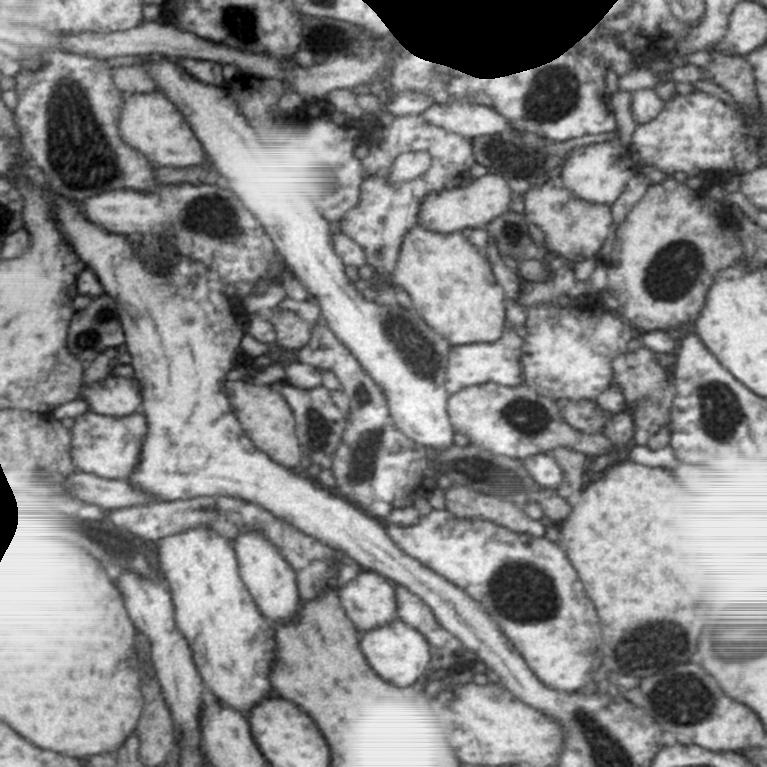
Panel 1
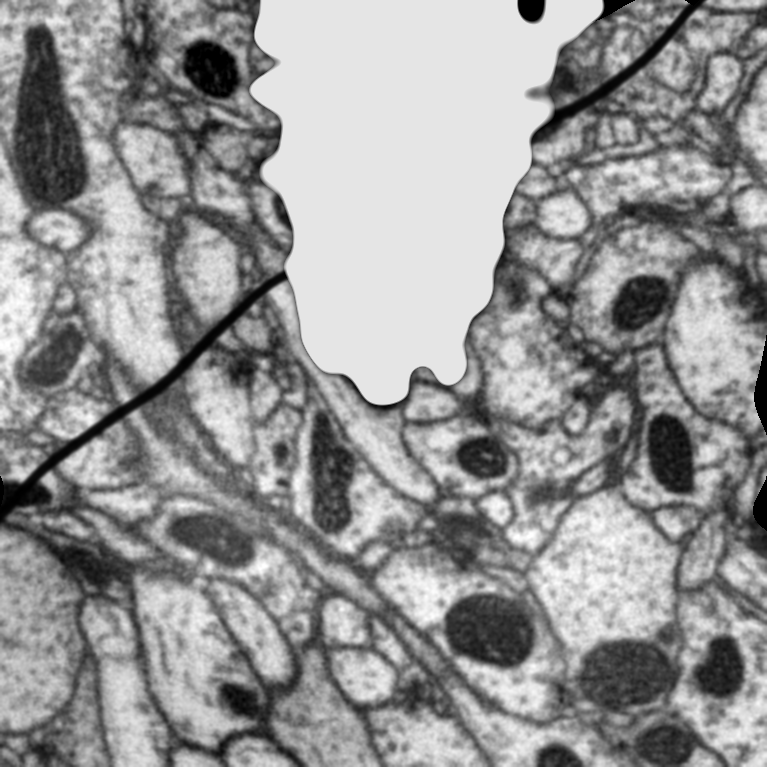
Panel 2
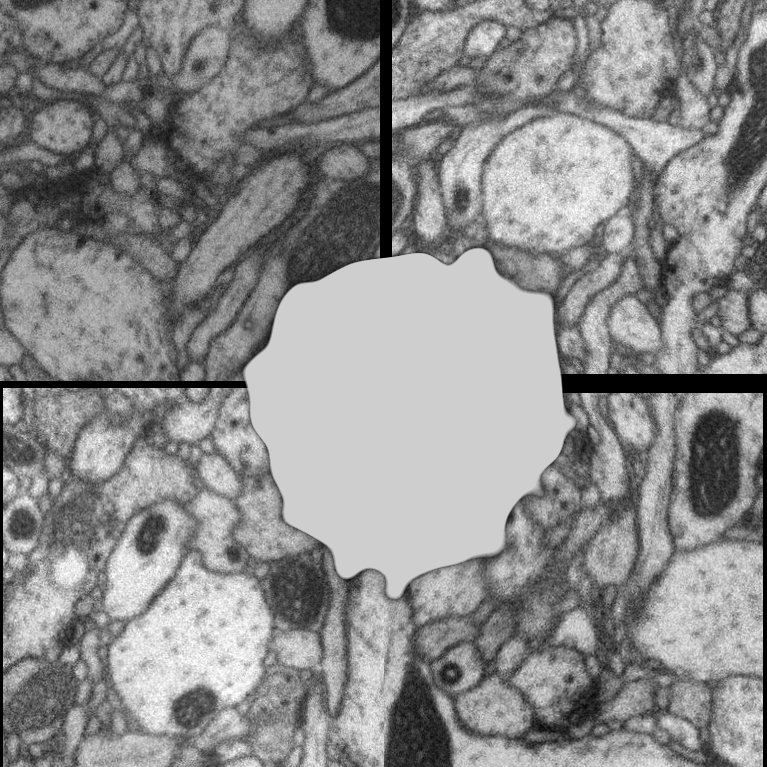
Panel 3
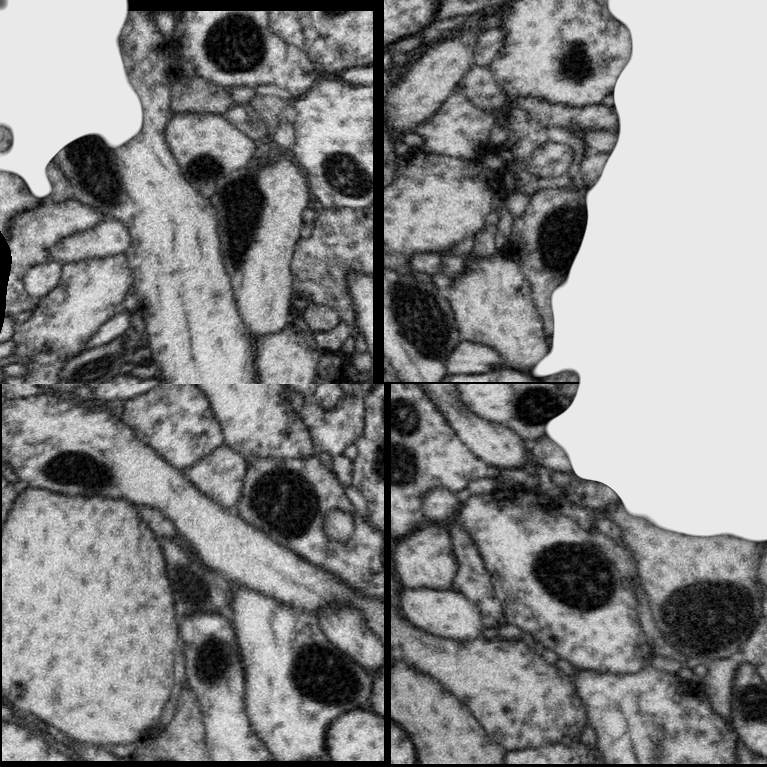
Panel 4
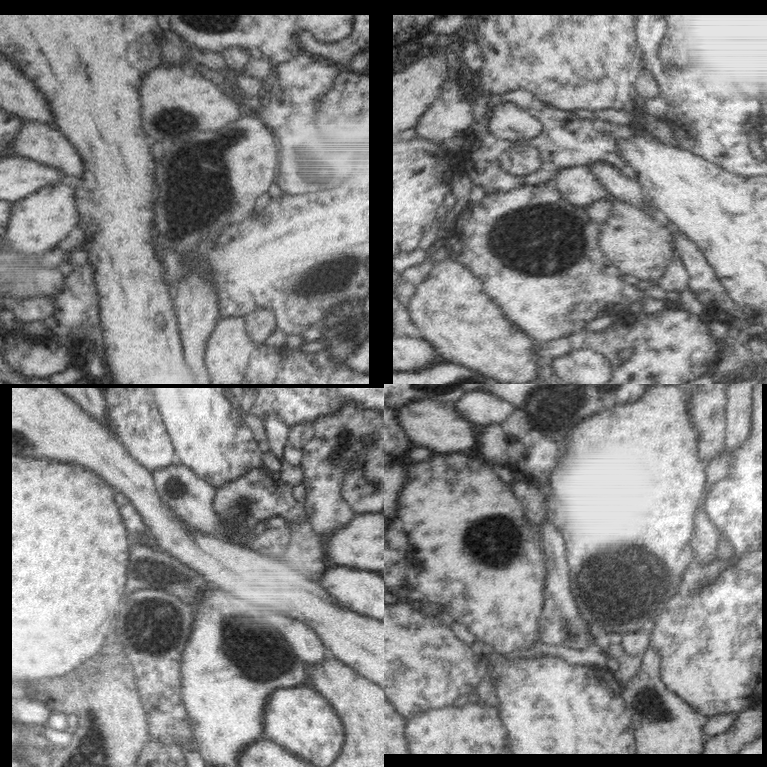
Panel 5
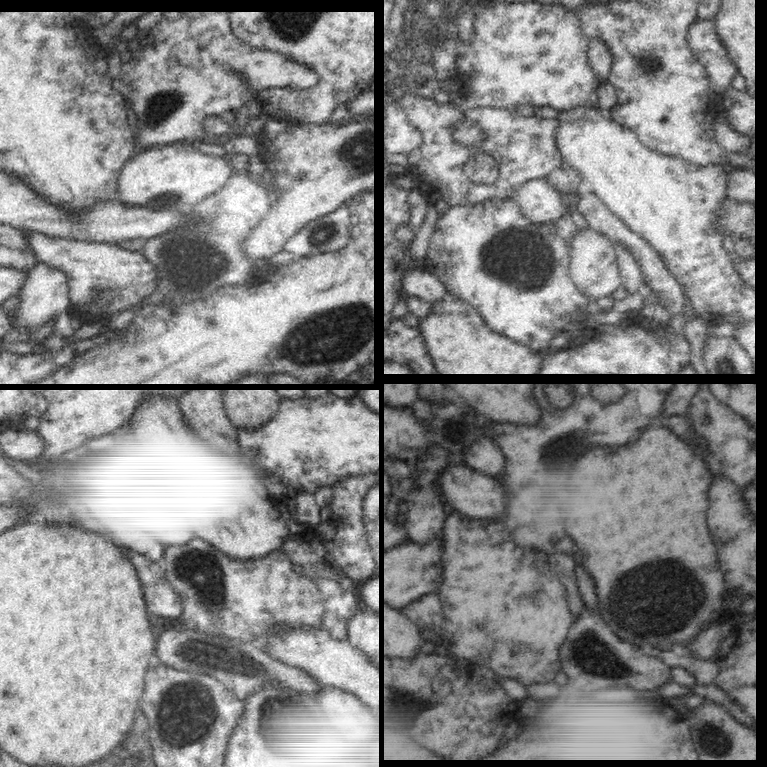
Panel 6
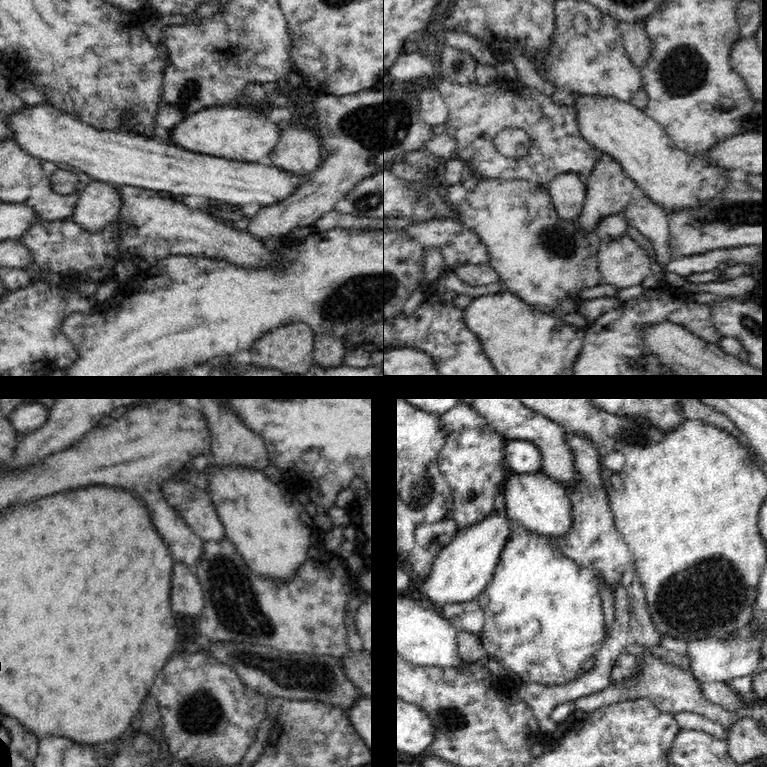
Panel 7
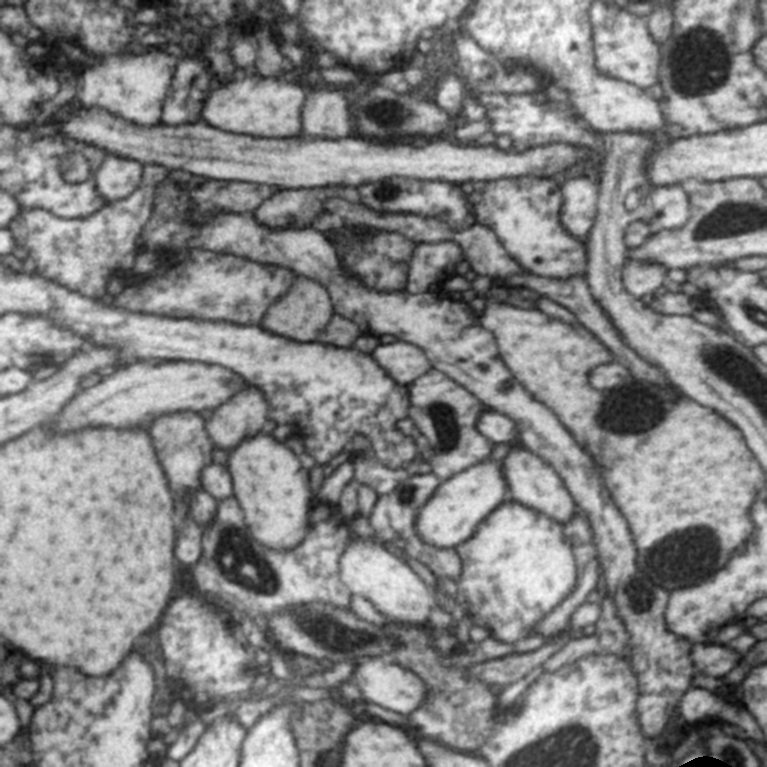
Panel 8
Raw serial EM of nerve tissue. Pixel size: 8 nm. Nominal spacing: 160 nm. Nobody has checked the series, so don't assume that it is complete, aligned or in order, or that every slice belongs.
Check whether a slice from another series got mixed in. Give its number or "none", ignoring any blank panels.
3

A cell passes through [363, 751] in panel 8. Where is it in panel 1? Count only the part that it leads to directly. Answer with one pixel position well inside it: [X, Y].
[288, 740]

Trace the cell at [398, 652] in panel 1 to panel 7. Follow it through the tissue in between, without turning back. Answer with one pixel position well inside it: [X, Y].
[425, 638]

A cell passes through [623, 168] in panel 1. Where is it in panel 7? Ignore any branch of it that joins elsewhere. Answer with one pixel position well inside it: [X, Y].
[568, 192]

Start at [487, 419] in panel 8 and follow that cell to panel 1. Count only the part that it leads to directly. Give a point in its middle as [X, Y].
[544, 469]

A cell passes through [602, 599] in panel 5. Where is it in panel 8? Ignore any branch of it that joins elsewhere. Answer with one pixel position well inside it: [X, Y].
[682, 475]

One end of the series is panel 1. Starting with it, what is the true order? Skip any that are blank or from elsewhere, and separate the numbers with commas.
1, 2, 4, 5, 6, 7, 8

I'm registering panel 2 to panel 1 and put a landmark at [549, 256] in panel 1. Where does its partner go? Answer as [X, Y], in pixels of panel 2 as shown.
[514, 295]

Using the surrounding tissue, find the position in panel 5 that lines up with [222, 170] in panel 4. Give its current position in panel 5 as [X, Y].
[183, 136]

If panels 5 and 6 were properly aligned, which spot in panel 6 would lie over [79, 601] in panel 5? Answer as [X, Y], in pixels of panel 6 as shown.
[99, 696]

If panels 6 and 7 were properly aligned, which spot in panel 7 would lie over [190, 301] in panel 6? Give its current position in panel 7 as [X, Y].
[227, 256]

